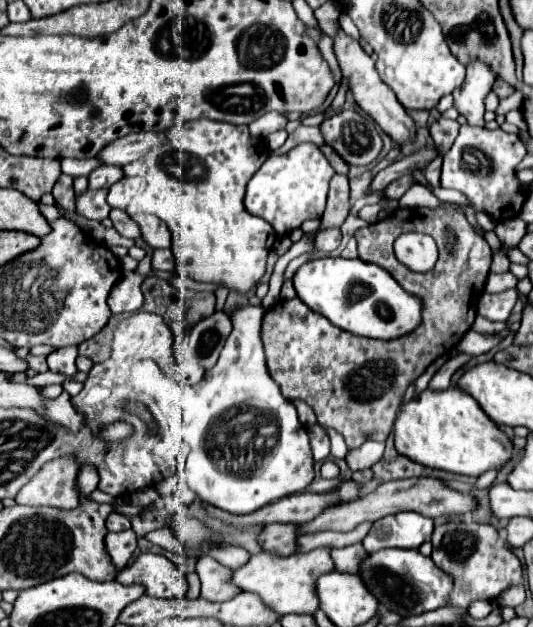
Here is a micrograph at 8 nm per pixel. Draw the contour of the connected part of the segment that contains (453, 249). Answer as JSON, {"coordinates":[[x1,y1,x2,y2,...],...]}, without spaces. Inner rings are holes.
{"coordinates":[[396,209,388,219,378,221,374,225,362,227,356,231,358,241,358,257,368,263,376,263,384,267,408,293,414,293,424,299,424,317,422,325,402,339,392,341,380,341,380,339,368,339,368,337,356,337,352,333,346,333,338,327,334,327,326,317,314,313,310,307,306,307,298,297,284,301,280,299,272,309,266,311,264,323,262,323,262,343,266,353,266,367,272,379,278,383,280,391,288,399,302,399,306,401,318,419,318,425,322,429,334,429,340,433,348,445,348,449,358,449,368,439,386,439,392,431,396,411,402,403,404,391,408,389,410,381,420,377,426,367,438,359,440,355,448,353,458,345,458,341,464,337,464,333,472,327,476,317,476,303,480,295,484,293,484,283,490,273,492,263,492,251,484,237,476,235,472,225,466,221,464,215,446,211,446,209],[408,231,420,231,426,235,432,235,436,239,440,257,434,269,426,273,416,273,408,269,404,263,400,263,392,251,394,241]]}

